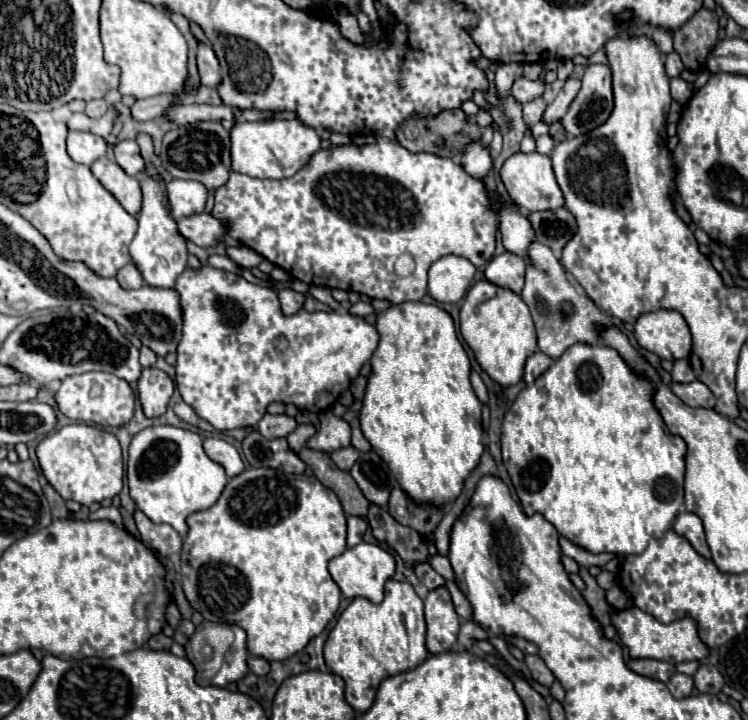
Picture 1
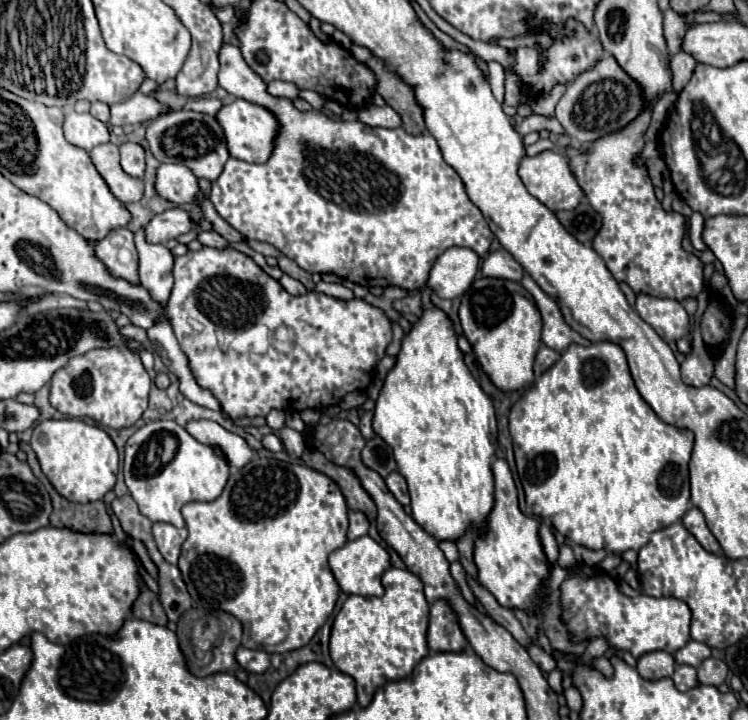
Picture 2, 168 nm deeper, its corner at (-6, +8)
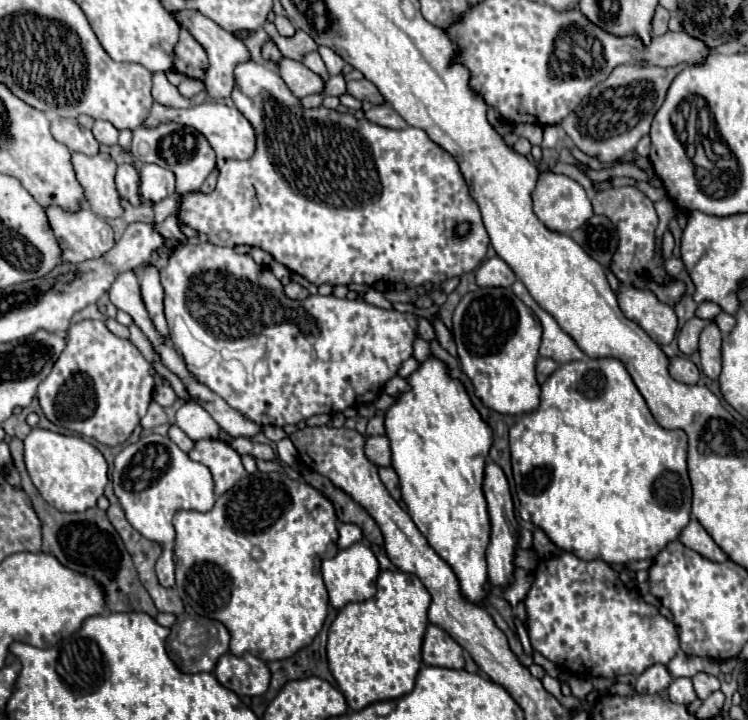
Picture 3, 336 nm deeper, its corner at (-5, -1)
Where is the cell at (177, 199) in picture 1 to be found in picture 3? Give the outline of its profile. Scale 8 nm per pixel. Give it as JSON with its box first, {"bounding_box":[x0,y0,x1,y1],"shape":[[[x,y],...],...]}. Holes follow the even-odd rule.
{"bounding_box":[140,163,176,201],"shape":[[[144,163],[140,171],[140,191],[146,201],[162,201],[174,195],[176,177],[172,171],[158,167],[154,163]]]}

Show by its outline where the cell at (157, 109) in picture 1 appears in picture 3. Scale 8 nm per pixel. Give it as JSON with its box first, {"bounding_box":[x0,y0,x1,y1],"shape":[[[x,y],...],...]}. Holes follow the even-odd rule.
{"bounding_box":[176,11,252,99],"shape":[[[182,11],[182,13],[176,15],[176,21],[182,23],[182,25],[196,37],[196,41],[202,43],[202,47],[204,47],[206,53],[208,53],[210,69],[208,69],[208,73],[206,73],[206,77],[204,77],[204,85],[206,85],[208,93],[210,93],[214,99],[226,99],[226,97],[230,97],[230,91],[234,89],[234,67],[236,67],[238,63],[246,63],[246,61],[252,59],[248,47],[242,43],[240,37],[236,37],[236,35],[220,29],[214,21],[206,19],[206,17],[200,15],[198,11]]]}

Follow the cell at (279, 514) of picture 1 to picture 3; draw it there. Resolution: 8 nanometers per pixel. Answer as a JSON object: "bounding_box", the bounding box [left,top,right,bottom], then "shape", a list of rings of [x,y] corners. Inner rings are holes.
{"bounding_box":[172,473,338,661],"shape":[[[254,473],[254,475],[238,481],[224,495],[220,495],[210,511],[206,511],[206,513],[178,511],[174,515],[172,523],[174,523],[174,529],[176,529],[174,563],[176,563],[176,589],[178,589],[178,595],[182,597],[184,605],[192,607],[198,615],[216,619],[216,621],[226,625],[226,629],[230,633],[230,653],[234,653],[234,655],[252,653],[252,655],[258,655],[258,659],[262,659],[262,661],[276,661],[276,659],[288,659],[298,649],[312,643],[312,639],[322,629],[324,619],[326,619],[326,611],[328,611],[328,593],[326,593],[326,587],[324,587],[324,581],[322,581],[320,563],[324,559],[334,557],[336,551],[338,551],[338,547],[336,547],[336,541],[338,541],[336,511],[334,511],[332,503],[322,493],[318,493],[314,487],[310,487],[306,483],[298,483],[298,481],[290,479],[286,473]]]}

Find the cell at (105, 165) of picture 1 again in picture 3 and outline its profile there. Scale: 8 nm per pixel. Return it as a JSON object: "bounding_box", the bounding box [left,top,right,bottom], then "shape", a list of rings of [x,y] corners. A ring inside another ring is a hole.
{"bounding_box":[72,153,120,219],"shape":[[[72,153],[72,167],[78,183],[84,189],[86,205],[104,219],[120,217],[120,195],[114,185],[116,163],[108,153],[98,153],[94,157]]]}

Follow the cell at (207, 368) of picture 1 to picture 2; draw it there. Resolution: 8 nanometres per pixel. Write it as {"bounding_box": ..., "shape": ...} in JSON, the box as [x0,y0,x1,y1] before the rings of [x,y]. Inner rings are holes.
{"bounding_box":[167,248,391,420],"shape":[[[201,248],[175,258],[173,266],[175,286],[167,302],[167,316],[173,332],[185,352],[191,374],[199,386],[211,390],[221,404],[221,410],[231,420],[267,416],[269,410],[305,410],[305,408],[327,408],[337,404],[345,394],[353,390],[365,390],[369,386],[375,364],[383,358],[387,344],[391,342],[391,322],[381,308],[367,304],[365,300],[353,298],[349,302],[335,300],[319,292],[307,292],[303,296],[291,296],[283,286],[267,276],[247,254],[235,248]],[[251,324],[265,324],[269,340],[273,342],[265,354],[235,352],[229,348],[229,332],[243,330]],[[287,328],[287,344],[279,344],[277,330]]]}

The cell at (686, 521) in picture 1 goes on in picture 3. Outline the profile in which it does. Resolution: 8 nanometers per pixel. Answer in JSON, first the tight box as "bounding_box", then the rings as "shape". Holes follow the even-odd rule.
{"bounding_box":[680,517,728,563],"shape":[[[692,517],[688,527],[682,531],[680,535],[680,541],[682,545],[690,547],[692,551],[700,553],[702,557],[710,559],[710,561],[716,561],[716,563],[722,563],[728,559],[728,555],[714,543],[714,539],[708,535],[708,531]]]}

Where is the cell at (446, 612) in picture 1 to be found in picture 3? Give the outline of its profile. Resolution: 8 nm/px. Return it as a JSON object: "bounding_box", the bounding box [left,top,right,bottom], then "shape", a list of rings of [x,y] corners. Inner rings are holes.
{"bounding_box":[422,625,464,669],"shape":[[[428,625],[424,643],[422,643],[422,661],[424,665],[464,669],[462,647],[438,625]]]}

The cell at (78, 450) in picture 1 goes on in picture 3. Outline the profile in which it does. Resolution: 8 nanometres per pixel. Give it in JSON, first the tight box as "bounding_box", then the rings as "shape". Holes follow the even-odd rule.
{"bounding_box":[24,427,108,513],"shape":[[[34,427],[24,439],[24,463],[42,499],[64,513],[94,507],[108,483],[108,465],[102,453],[82,437],[74,435],[60,435]]]}

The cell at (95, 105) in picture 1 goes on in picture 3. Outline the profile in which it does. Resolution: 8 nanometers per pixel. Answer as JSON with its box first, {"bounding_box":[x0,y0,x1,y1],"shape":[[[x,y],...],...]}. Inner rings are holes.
{"bounding_box":[92,121,118,145],"shape":[[[96,121],[92,127],[92,133],[100,145],[116,145],[118,143],[118,129],[108,121]]]}

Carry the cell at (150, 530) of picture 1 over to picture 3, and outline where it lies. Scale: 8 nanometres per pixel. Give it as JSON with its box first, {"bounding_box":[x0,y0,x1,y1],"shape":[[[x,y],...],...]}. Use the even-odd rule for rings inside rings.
{"bounding_box":[156,549,174,587],"shape":[[[162,549],[162,555],[156,563],[156,575],[162,587],[174,587],[174,559],[172,549]]]}

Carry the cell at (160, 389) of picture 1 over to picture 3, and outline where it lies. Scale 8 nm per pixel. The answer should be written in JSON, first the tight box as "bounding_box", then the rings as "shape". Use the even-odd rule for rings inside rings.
{"bounding_box":[154,385,176,407],"shape":[[[160,385],[154,389],[154,401],[162,407],[170,407],[176,401],[176,393],[170,385]]]}

